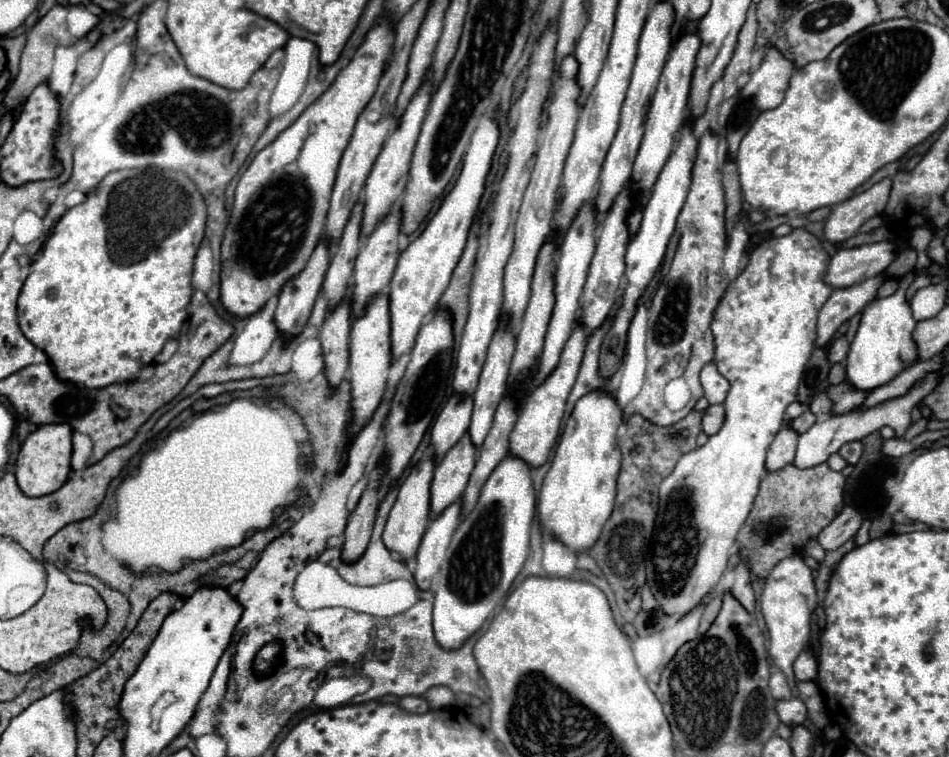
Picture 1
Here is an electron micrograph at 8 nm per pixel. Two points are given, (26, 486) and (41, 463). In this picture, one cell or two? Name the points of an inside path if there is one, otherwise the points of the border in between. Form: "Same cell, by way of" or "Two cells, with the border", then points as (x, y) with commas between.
Same cell, by way of (32, 486)

